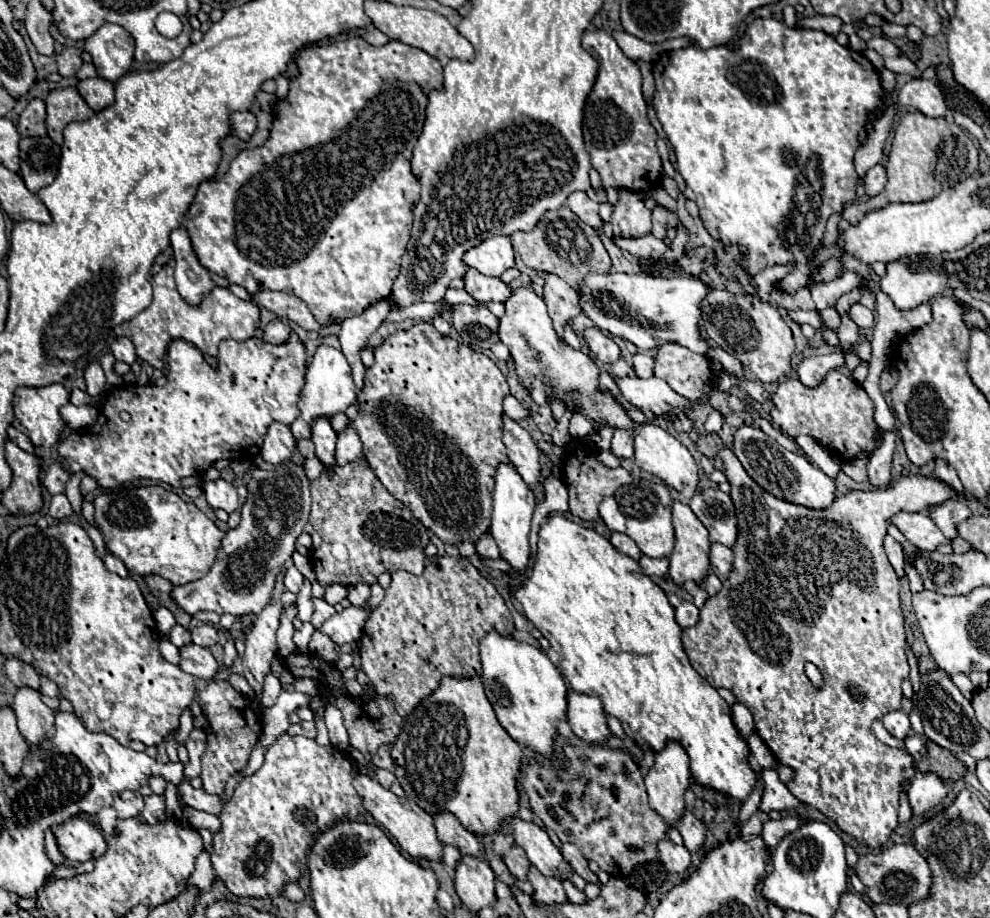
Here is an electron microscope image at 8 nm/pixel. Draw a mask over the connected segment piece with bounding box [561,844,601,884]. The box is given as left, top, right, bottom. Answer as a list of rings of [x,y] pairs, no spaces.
[[[563,844],[561,854],[563,854],[565,862],[571,866],[571,870],[573,870],[573,872],[577,872],[577,874],[579,874],[585,882],[595,882],[595,884],[601,884],[601,882],[599,882],[599,878],[597,878],[597,876],[589,870],[587,860],[581,856],[581,852],[577,850],[577,846],[573,846],[573,844]]]

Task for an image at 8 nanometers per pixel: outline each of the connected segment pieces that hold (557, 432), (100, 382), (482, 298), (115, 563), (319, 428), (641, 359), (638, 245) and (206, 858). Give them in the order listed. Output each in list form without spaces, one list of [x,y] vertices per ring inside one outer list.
[[[566,410],[551,433],[553,443],[559,447],[566,446],[571,440],[568,432],[568,424],[571,417],[572,412]]]
[[[91,362],[85,368],[85,384],[87,384],[87,392],[93,398],[99,398],[105,390],[105,374],[99,362]]]
[[[469,268],[463,276],[465,282],[465,290],[469,296],[473,296],[477,302],[487,304],[491,300],[495,302],[505,302],[505,298],[509,298],[511,288],[507,284],[503,284],[499,278],[489,278],[483,274],[477,274],[477,270]]]
[[[109,550],[105,552],[105,560],[103,560],[103,562],[105,562],[105,566],[107,566],[111,572],[119,574],[121,578],[125,578],[125,576],[129,574],[129,572],[127,572],[127,568],[125,568],[125,564],[123,564],[117,556],[113,556]]]
[[[315,418],[311,426],[311,440],[315,444],[315,454],[317,458],[325,464],[327,472],[333,468],[333,454],[335,454],[335,442],[337,442],[337,432],[333,430],[329,418]]]
[[[649,354],[633,356],[633,370],[639,378],[653,378],[653,364],[655,364],[655,360]]]
[[[645,234],[639,238],[623,238],[623,236],[613,236],[611,238],[615,246],[621,250],[627,250],[629,254],[637,258],[661,258],[667,252],[667,244],[653,234]]]
[[[205,850],[199,854],[199,866],[195,868],[195,872],[189,876],[187,880],[187,888],[197,888],[197,890],[205,890],[207,886],[211,886],[215,878],[215,870],[211,864],[211,852]]]

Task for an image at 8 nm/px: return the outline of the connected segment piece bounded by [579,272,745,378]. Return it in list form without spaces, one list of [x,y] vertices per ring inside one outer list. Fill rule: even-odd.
[[[587,274],[579,290],[581,312],[603,332],[633,342],[641,350],[651,350],[663,342],[681,344],[697,354],[723,362],[731,376],[745,374],[743,364],[721,348],[711,348],[699,336],[699,304],[711,288],[695,278],[649,276],[649,274]]]

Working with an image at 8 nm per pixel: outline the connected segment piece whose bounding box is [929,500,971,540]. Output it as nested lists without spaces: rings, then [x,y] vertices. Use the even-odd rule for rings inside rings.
[[[949,500],[945,502],[943,506],[937,506],[937,508],[931,508],[929,510],[929,516],[933,518],[933,522],[943,530],[943,534],[949,540],[953,537],[953,525],[959,524],[959,522],[965,522],[967,518],[971,518],[971,510],[965,502],[961,500]]]

